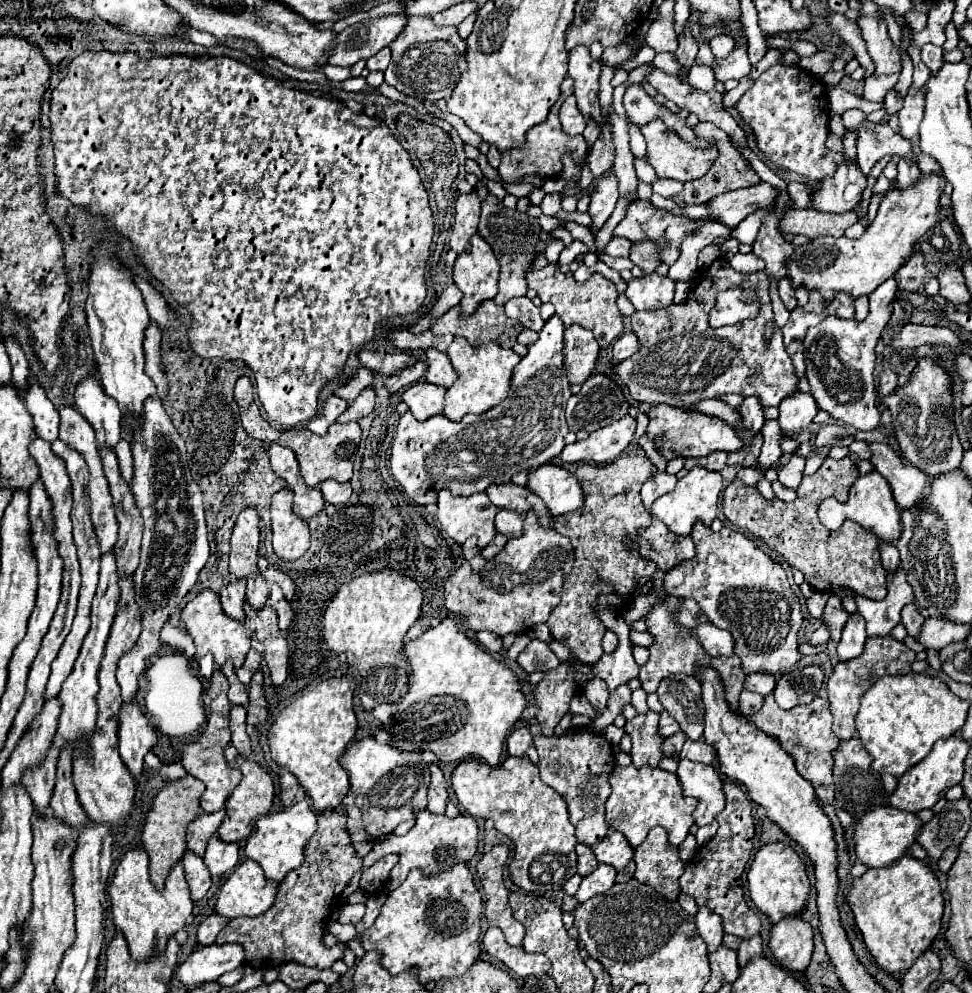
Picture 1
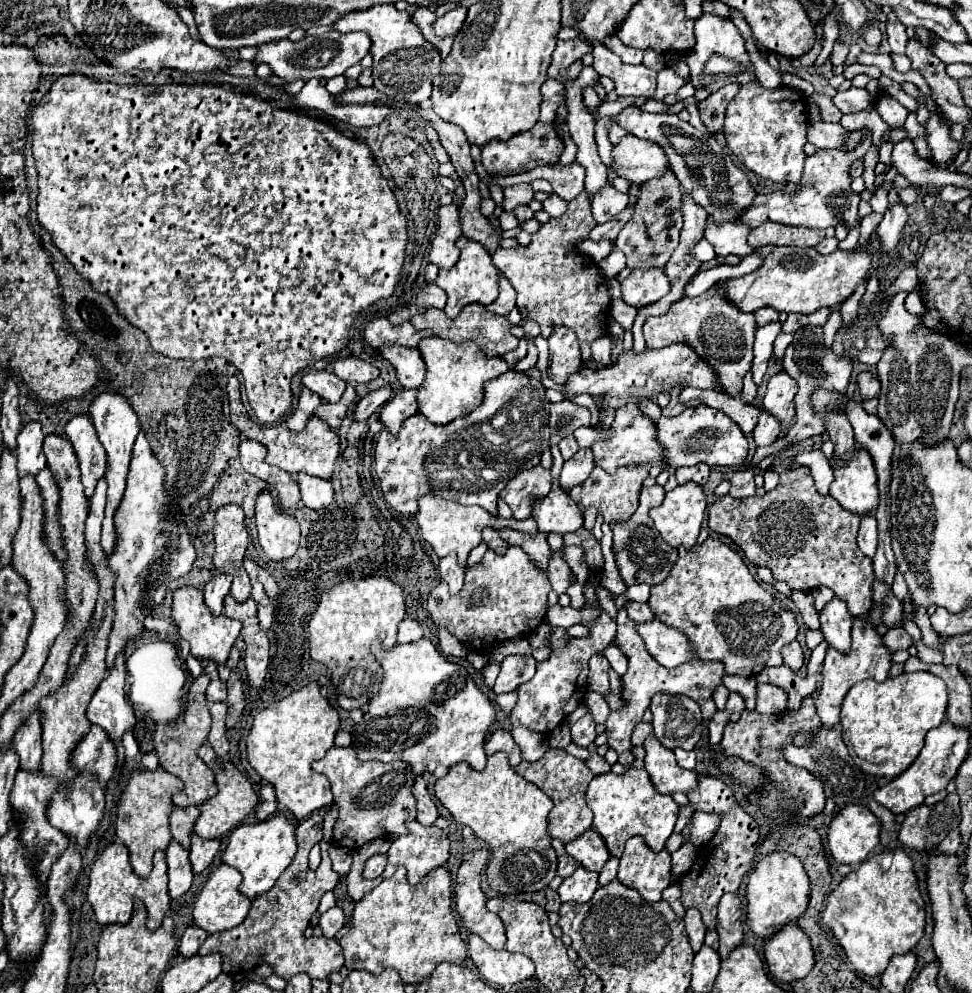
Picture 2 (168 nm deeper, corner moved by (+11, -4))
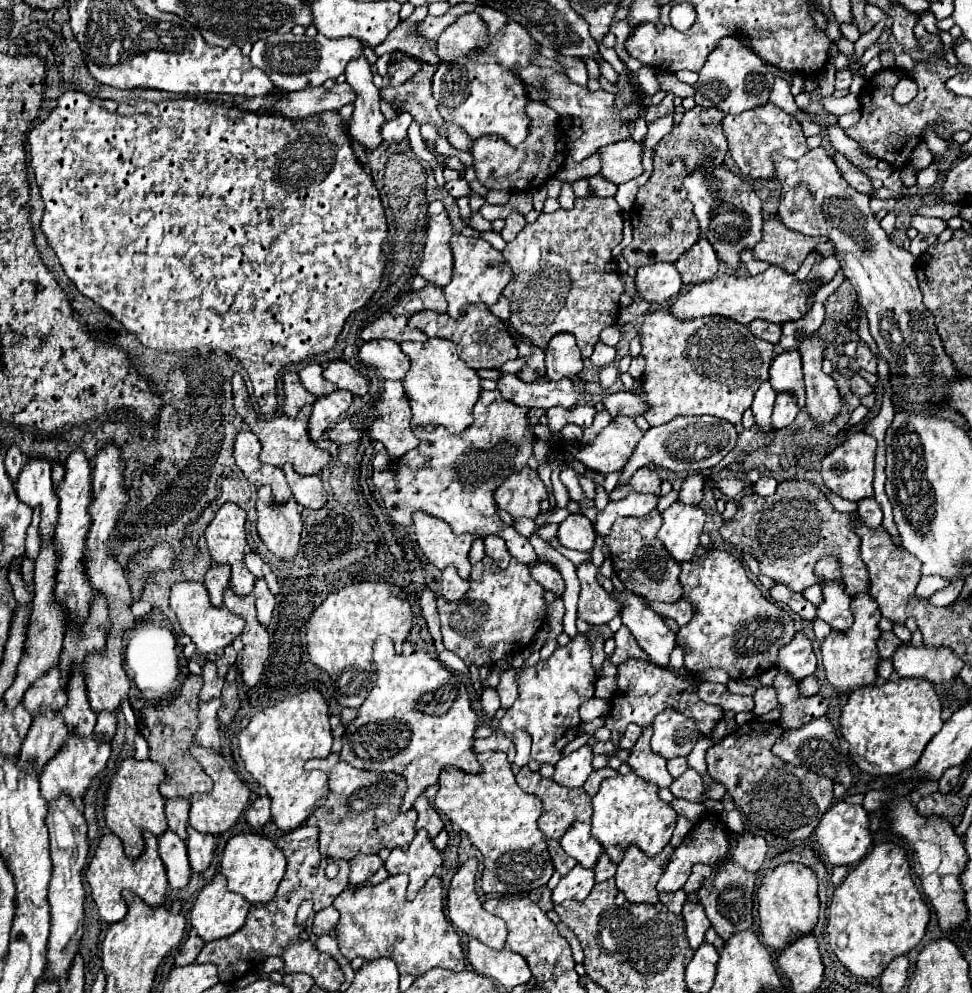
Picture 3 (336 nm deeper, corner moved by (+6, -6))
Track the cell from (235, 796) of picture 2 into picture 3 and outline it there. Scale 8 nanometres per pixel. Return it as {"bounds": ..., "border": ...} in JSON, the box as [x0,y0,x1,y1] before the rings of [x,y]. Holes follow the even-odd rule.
{"bounds":[189,745,251,835],"border":[[[193,745],[191,747],[191,755],[203,765],[205,773],[213,779],[213,791],[209,795],[193,795],[191,797],[191,811],[189,811],[189,825],[201,833],[211,833],[211,835],[221,835],[227,829],[231,829],[239,815],[245,813],[245,809],[249,807],[249,797],[251,791],[249,787],[235,775],[235,771],[231,769],[231,765],[215,751],[205,749],[201,745]]]}

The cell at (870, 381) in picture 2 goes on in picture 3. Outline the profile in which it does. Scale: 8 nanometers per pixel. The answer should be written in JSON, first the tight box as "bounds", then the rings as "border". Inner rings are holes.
{"bounds":[849,375,873,397],"border":[[[855,375],[851,381],[849,381],[849,389],[859,395],[859,397],[865,397],[869,393],[873,393],[873,385],[869,385],[861,375]]]}

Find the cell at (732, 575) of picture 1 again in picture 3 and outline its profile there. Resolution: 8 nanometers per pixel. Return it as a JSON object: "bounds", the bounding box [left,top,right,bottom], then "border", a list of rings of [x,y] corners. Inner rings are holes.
{"bounds":[677,549,795,679],"border":[[[711,549],[703,557],[695,557],[693,561],[681,563],[679,583],[683,587],[681,597],[687,599],[695,611],[691,621],[679,627],[677,631],[677,639],[683,647],[683,661],[691,673],[723,669],[731,679],[749,679],[775,667],[781,645],[787,645],[795,635],[795,623],[791,617],[785,617],[783,609],[777,607],[771,599],[767,599],[761,589],[757,589],[757,585],[747,577],[747,571],[743,569],[741,561],[737,561],[727,551]]]}

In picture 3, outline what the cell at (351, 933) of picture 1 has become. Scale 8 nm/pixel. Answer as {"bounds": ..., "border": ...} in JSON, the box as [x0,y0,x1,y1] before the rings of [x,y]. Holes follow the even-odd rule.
{"bounds":[333,875,465,977],"border":[[[393,875],[379,885],[367,885],[355,893],[343,891],[339,894],[333,901],[333,907],[341,913],[335,927],[341,955],[347,961],[355,957],[365,961],[389,957],[397,963],[399,973],[413,977],[421,977],[433,967],[463,971],[465,955],[461,939],[443,913],[441,879],[433,875],[413,901],[407,899],[407,883],[407,875]]]}

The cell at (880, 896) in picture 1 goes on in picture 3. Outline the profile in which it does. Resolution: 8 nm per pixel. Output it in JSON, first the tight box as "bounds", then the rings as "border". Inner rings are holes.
{"bounds":[827,843,929,977],"border":[[[893,843],[875,845],[835,889],[827,921],[827,939],[833,953],[857,977],[879,977],[889,961],[907,955],[925,935],[929,907],[911,879],[905,849]]]}

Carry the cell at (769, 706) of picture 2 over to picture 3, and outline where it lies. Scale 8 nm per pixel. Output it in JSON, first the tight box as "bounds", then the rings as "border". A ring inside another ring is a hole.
{"bounds":[745,677,779,717],"border":[[[755,677],[753,681],[749,679],[749,681],[745,681],[745,683],[747,683],[747,685],[757,687],[757,691],[755,691],[755,695],[753,695],[753,701],[755,701],[753,711],[755,711],[755,715],[757,715],[757,717],[761,717],[761,715],[765,715],[765,713],[773,711],[773,709],[779,705],[775,687],[765,687],[765,685],[761,685],[761,679],[759,679],[759,677]]]}

